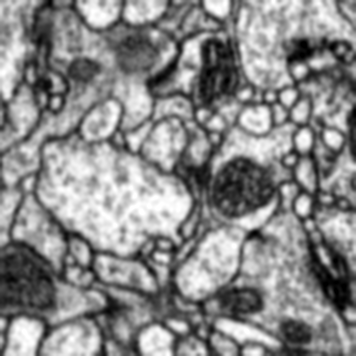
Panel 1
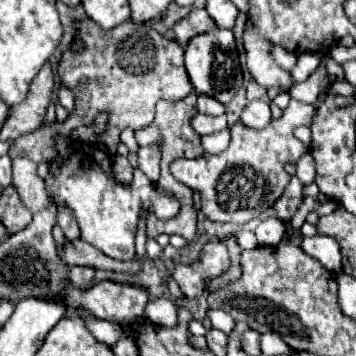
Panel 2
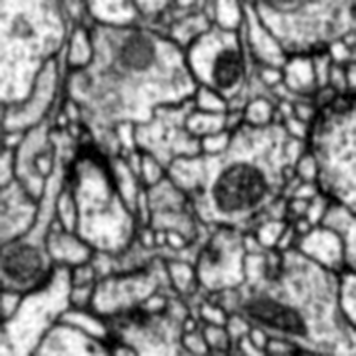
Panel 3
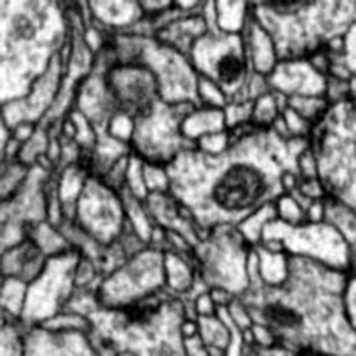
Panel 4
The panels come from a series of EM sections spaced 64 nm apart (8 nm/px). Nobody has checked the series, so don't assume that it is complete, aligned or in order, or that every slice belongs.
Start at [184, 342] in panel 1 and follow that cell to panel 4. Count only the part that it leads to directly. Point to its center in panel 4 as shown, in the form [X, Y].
[157, 337]

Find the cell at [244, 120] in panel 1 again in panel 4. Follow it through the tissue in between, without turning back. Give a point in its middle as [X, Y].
[266, 111]

